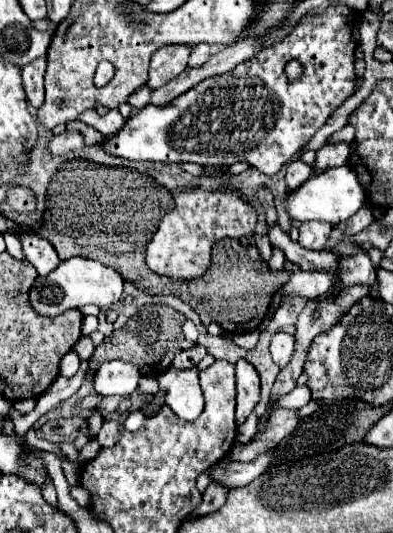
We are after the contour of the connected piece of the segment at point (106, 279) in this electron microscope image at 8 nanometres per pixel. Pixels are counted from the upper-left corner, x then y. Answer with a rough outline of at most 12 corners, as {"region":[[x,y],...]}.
{"region":[[61,261],[29,289],[31,309],[57,317],[109,309],[123,279],[101,261]]}

